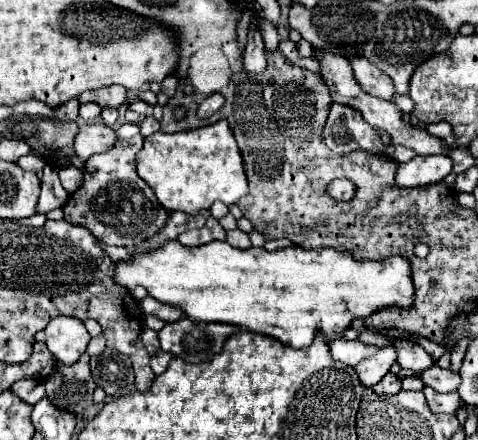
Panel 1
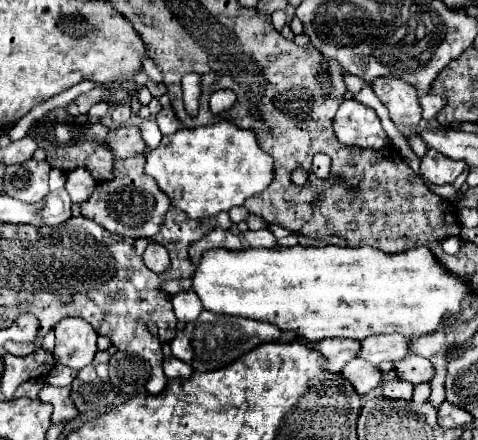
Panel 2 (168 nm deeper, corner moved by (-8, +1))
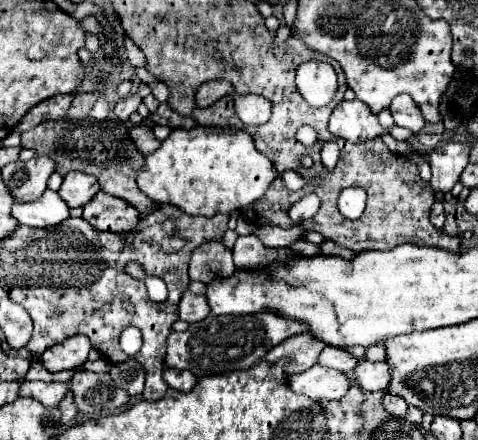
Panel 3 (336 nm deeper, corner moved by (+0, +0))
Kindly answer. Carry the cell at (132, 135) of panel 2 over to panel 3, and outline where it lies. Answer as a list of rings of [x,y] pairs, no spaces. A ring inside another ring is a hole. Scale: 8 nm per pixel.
[[[146,125],[132,127],[132,129],[130,129],[130,137],[132,137],[132,141],[136,141],[136,145],[140,145],[140,151],[142,151],[144,155],[150,155],[152,151],[156,151],[156,149],[162,145],[162,141],[158,141],[158,139],[154,137],[152,129],[146,127]]]

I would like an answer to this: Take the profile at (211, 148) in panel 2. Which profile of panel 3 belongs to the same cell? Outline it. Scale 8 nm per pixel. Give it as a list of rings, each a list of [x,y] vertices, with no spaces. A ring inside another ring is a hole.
[[[198,125],[190,131],[172,129],[162,147],[146,157],[138,187],[148,199],[160,205],[168,203],[184,209],[188,215],[212,217],[254,203],[266,193],[276,175],[272,161],[254,147],[246,131]]]

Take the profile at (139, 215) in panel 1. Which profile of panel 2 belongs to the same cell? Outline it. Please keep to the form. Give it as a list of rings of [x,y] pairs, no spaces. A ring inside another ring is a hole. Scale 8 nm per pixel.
[[[146,152],[130,156],[126,160],[116,160],[114,178],[96,184],[92,196],[80,204],[82,214],[118,236],[130,236],[130,238],[156,236],[164,224],[164,216],[170,208],[170,200],[164,192],[160,192],[152,176],[144,174],[144,164],[146,164]]]

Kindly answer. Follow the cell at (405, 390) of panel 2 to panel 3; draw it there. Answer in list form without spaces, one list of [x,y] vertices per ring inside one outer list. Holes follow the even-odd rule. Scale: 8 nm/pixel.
[[[384,393],[384,409],[396,419],[404,419],[408,405],[404,405],[404,401],[400,401],[400,397],[392,397],[390,393]]]

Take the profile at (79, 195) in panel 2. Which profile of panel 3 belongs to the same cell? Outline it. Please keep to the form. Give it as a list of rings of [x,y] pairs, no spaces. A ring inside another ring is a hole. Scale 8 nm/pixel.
[[[72,171],[72,173],[64,175],[64,183],[62,183],[58,193],[66,201],[68,207],[82,207],[98,191],[100,191],[100,185],[98,185],[96,177],[80,173],[80,171]]]

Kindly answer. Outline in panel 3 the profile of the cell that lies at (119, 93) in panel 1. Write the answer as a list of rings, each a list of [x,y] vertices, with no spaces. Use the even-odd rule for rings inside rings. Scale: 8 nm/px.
[[[54,95],[54,97],[40,101],[20,119],[20,125],[16,125],[16,131],[24,133],[46,119],[62,119],[64,113],[68,111],[70,103],[72,103],[72,95]]]

